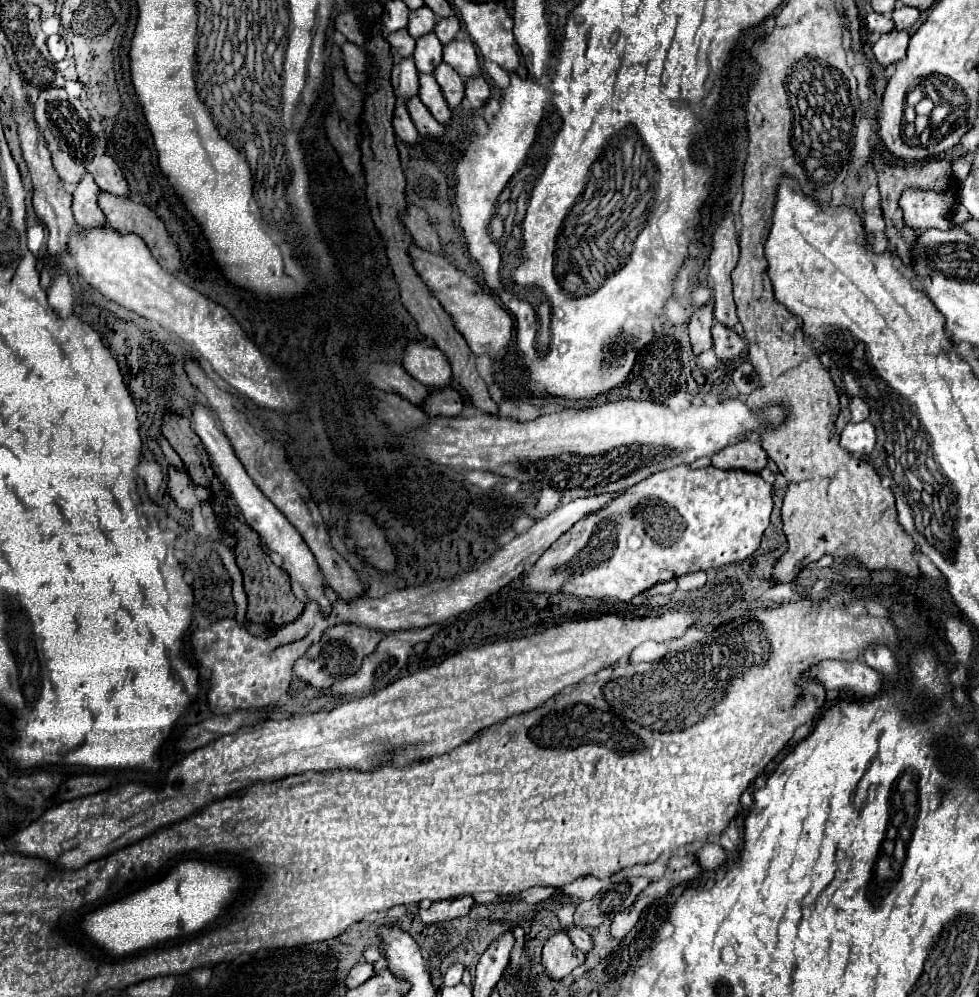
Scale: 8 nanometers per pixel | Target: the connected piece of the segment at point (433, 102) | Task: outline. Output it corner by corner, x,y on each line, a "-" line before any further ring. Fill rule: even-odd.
419,74
419,84
421,84
421,90
419,90
421,102
429,108
429,112
435,116
437,122
441,122
443,126
449,126
451,124
451,110
441,94
441,88
437,86
437,80
429,74

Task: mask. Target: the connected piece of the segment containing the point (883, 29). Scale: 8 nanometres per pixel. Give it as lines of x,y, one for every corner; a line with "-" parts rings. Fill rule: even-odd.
869,12
869,14
867,14
867,28
869,28
869,32
887,34
887,32
893,32
895,26
893,26
891,16
877,14
877,12

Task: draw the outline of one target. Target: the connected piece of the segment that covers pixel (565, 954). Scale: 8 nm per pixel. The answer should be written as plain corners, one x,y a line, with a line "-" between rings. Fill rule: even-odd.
559,930
543,946
543,968
549,978
561,980
585,962
585,952
577,950
569,936

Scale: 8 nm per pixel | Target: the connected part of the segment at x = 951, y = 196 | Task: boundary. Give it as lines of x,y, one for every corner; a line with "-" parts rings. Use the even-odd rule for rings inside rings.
955,188
945,194
931,190
905,190
899,206
903,208
905,224
911,228
949,228
951,212
957,202

